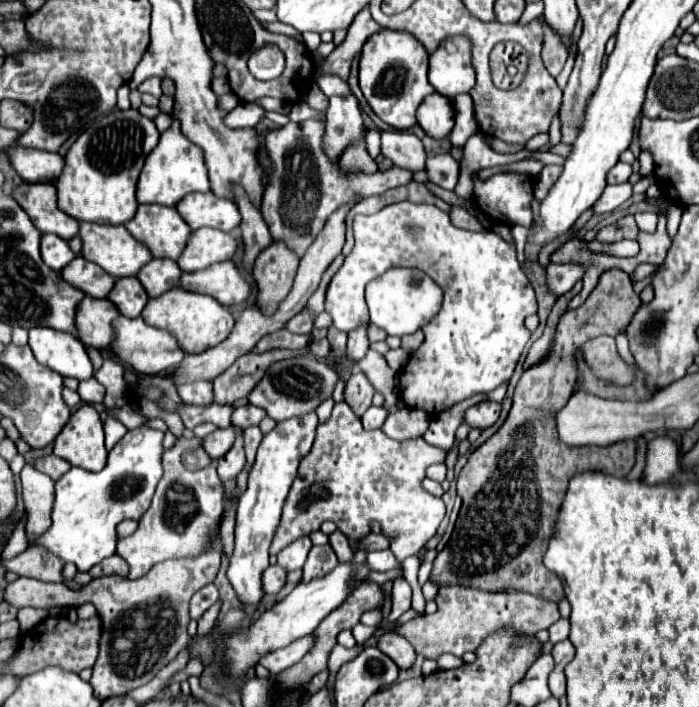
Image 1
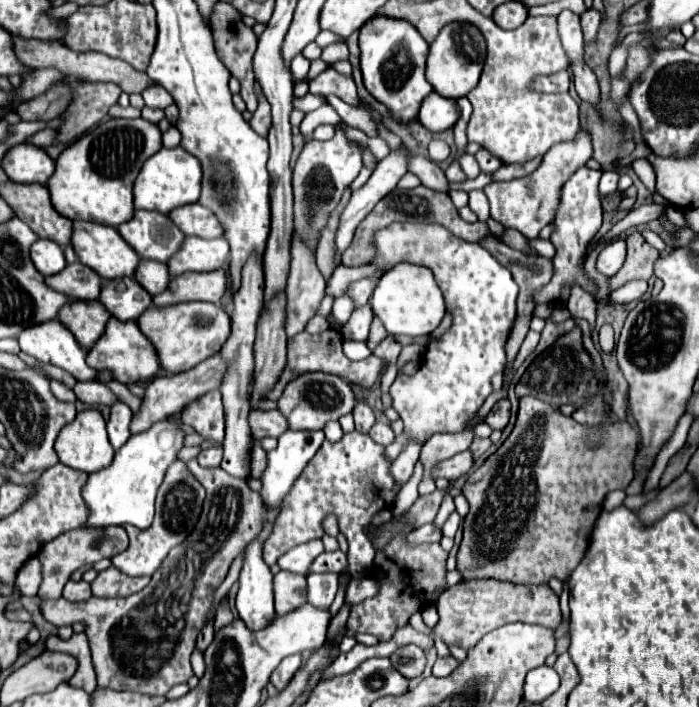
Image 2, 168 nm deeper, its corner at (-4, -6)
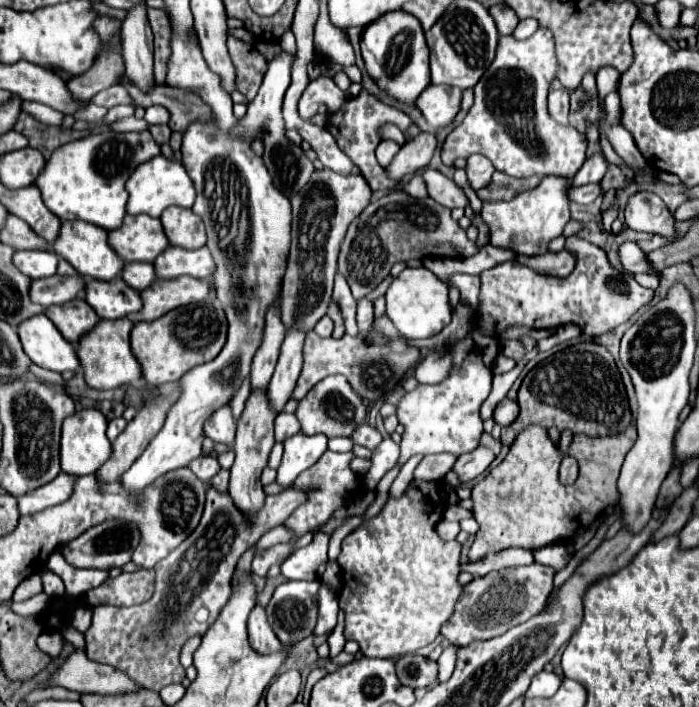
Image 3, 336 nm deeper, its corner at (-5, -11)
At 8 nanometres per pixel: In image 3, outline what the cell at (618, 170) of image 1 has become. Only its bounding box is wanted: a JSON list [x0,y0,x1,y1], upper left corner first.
[569,185,603,205]

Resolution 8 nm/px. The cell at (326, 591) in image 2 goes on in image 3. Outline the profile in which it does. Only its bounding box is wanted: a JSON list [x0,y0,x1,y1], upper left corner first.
[315,585,339,635]

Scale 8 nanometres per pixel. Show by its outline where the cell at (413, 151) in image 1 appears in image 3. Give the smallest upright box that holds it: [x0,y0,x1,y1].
[421,169,467,209]

